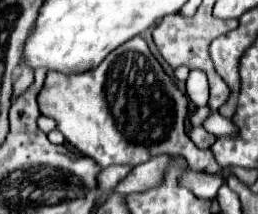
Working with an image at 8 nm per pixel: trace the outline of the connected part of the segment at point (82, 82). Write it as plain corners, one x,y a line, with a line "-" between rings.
133,37
115,53
109,53
91,73
65,75
49,71
37,97
39,111
57,121
57,129
83,155
95,159
103,169
109,165
139,165
155,155
183,155
189,167
207,173
223,173
213,153
199,153
185,131
187,97
167,77
141,37

